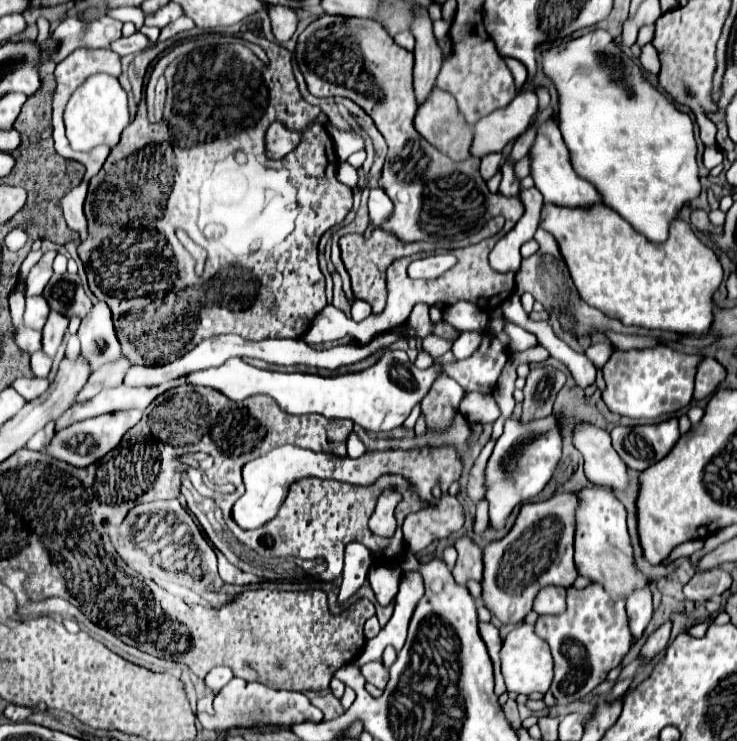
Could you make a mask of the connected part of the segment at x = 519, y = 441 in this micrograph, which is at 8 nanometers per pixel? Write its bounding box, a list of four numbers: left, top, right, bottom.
[484,414,562,530]

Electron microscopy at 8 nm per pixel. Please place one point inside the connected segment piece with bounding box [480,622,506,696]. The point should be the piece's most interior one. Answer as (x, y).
(489, 632)

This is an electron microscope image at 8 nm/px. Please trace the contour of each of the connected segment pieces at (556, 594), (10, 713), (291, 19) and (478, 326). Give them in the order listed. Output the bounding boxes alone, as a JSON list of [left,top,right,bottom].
[[534,586,566,616],[4,706,34,722],[270,6,296,44],[442,302,488,333]]

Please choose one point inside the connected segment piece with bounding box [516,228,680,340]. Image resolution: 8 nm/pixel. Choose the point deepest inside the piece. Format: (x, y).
(545, 275)

